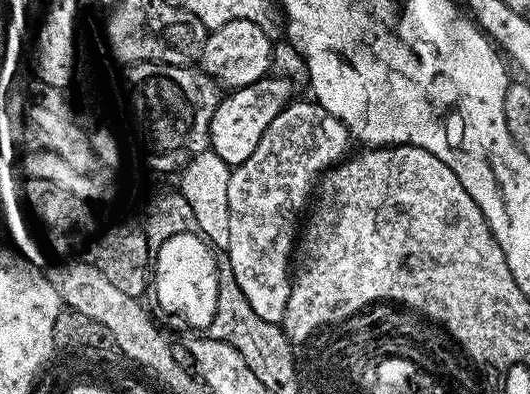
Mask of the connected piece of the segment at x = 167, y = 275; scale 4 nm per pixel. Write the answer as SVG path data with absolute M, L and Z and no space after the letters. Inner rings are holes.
M179 233L168 237L156 249L153 262L153 289L160 308L167 314L181 316L187 325L201 330L209 328L218 303L217 258L212 252L212 247L198 233Z

